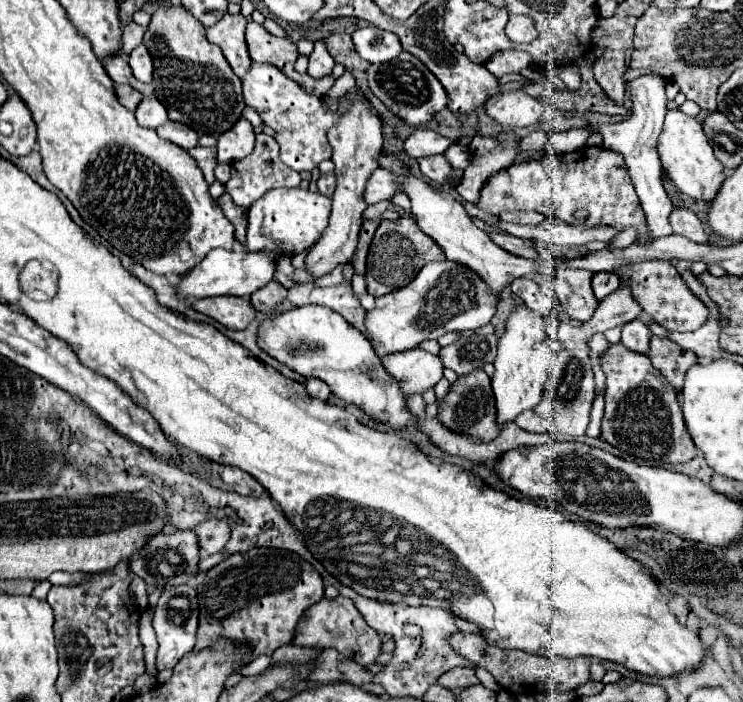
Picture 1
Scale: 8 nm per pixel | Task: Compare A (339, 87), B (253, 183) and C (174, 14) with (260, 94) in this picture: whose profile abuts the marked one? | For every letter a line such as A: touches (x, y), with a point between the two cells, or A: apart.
A: touches (337, 103)
B: touches (281, 159)
C: touches (241, 91)

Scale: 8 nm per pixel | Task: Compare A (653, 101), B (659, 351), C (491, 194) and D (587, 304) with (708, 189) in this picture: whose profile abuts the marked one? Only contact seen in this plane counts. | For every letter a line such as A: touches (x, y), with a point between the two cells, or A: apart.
A: touches (657, 141)
B: apart
C: apart
D: apart

